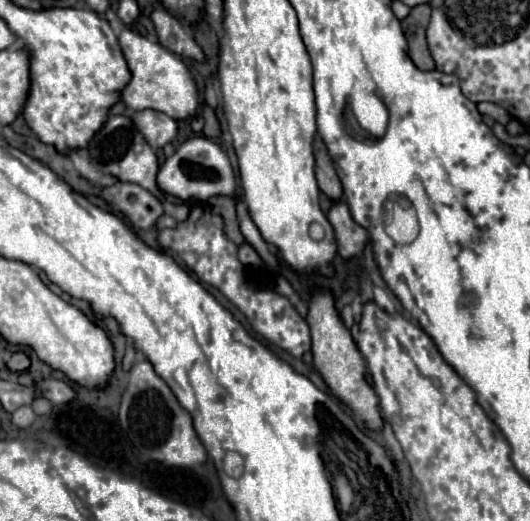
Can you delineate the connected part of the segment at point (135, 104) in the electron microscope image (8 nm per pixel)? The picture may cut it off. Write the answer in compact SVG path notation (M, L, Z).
M124 28L118 36L122 54L128 62L130 68L130 82L126 84L126 88L120 94L120 102L126 104L126 108L130 110L158 110L168 114L170 118L190 118L194 116L196 108L198 108L198 90L196 84L186 68L186 64L172 52L168 52L166 48L162 48L158 42L150 42L148 38L140 36L138 32L132 32L128 28Z

